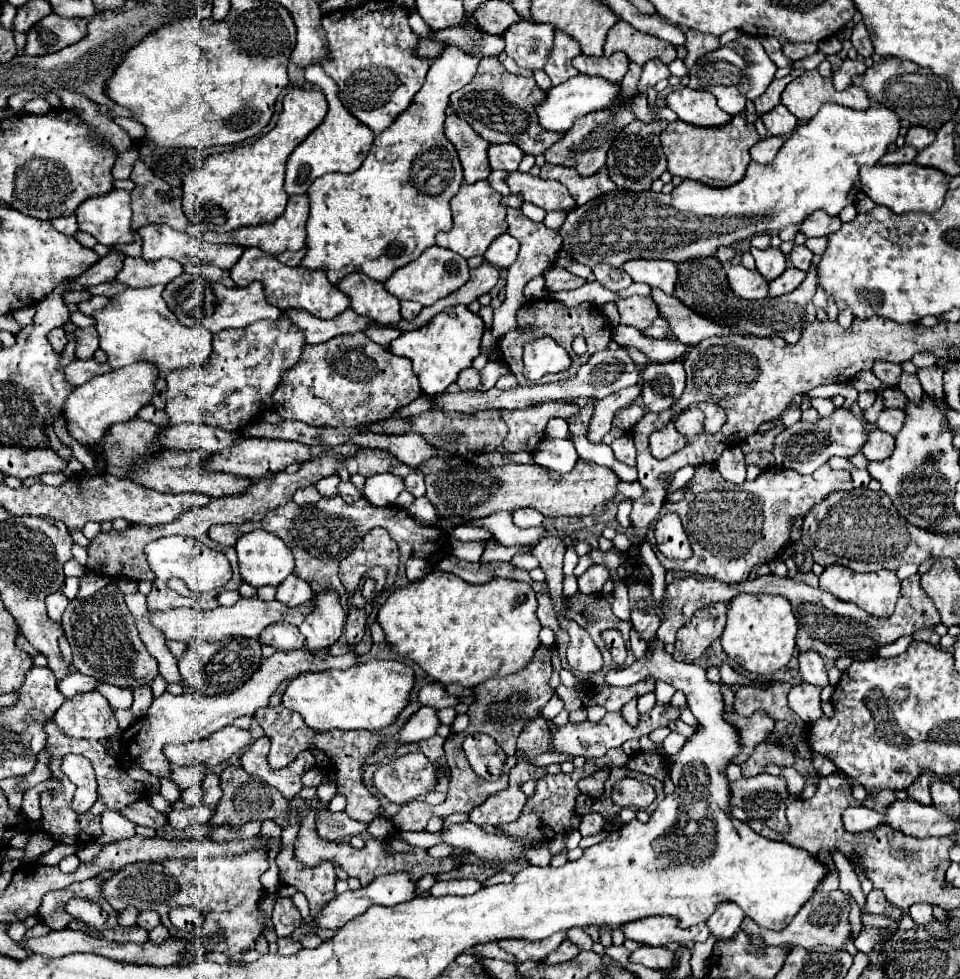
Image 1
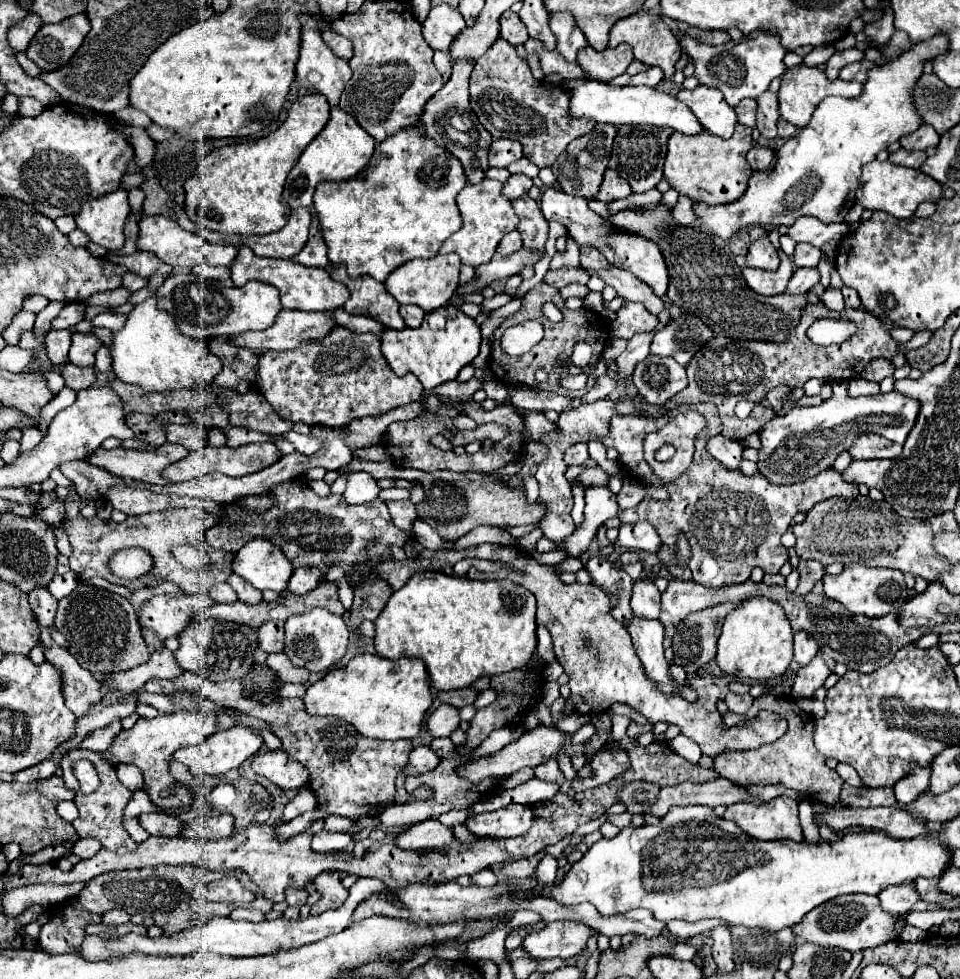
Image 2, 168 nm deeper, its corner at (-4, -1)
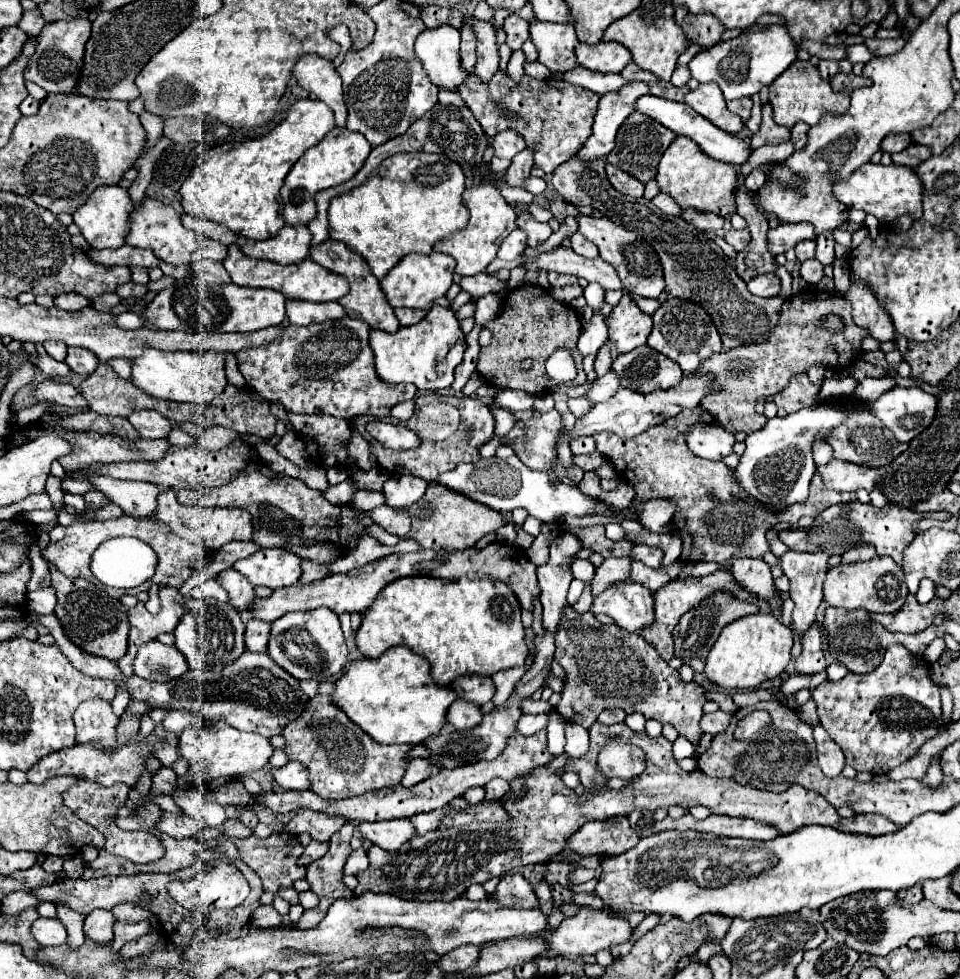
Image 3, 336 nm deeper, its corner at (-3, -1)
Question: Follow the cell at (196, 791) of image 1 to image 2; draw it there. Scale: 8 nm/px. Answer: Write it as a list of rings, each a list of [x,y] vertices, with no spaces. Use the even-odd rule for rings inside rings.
[[[229,709],[223,711],[211,711],[211,713],[203,713],[203,711],[173,711],[173,713],[159,713],[153,719],[139,719],[135,723],[133,729],[123,729],[109,753],[105,753],[103,757],[111,763],[111,765],[119,765],[119,763],[133,763],[141,769],[143,779],[145,779],[145,787],[147,787],[147,795],[151,797],[151,801],[159,807],[191,807],[195,803],[195,795],[193,791],[179,783],[171,771],[169,771],[169,759],[175,753],[175,749],[185,747],[185,745],[199,745],[207,735],[213,735],[217,731],[217,719],[221,715],[229,715]],[[163,791],[171,791],[169,797],[161,797]]]

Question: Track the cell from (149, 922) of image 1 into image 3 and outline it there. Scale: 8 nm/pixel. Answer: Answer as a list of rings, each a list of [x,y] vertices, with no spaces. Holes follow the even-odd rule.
[[[120,903],[112,909],[112,913],[120,923],[138,923],[142,919],[150,919],[150,913],[134,903]]]

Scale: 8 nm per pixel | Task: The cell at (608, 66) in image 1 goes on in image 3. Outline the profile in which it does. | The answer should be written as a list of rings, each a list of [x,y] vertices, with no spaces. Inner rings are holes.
[[[600,41],[598,45],[578,43],[574,53],[582,67],[598,73],[620,73],[632,61],[630,51],[620,43],[604,41]]]

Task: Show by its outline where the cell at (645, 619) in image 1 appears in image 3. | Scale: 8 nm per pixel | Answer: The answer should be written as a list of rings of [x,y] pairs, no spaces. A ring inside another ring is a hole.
[[[632,561],[632,571],[630,571],[630,575],[632,575],[634,583],[642,583],[644,587],[648,587],[648,589],[654,593],[654,591],[658,591],[662,585],[666,585],[668,581],[676,579],[678,573],[682,571],[682,567],[684,567],[682,561],[680,561],[680,565],[674,563],[674,565],[666,567],[666,569],[652,569],[652,567],[644,565],[642,561]]]

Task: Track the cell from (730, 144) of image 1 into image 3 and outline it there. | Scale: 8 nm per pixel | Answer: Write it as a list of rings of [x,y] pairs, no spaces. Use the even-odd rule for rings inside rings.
[[[676,137],[658,163],[656,183],[662,193],[668,193],[682,211],[694,209],[702,213],[716,213],[720,217],[734,213],[734,179],[736,169],[728,163],[718,163],[704,155],[688,137]]]

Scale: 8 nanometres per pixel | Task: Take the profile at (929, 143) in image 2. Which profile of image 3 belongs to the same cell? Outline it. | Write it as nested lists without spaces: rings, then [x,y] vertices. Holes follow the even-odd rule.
[[[892,133],[892,135],[886,135],[882,145],[880,145],[880,151],[884,153],[900,153],[902,149],[906,149],[908,145],[912,143],[910,135],[908,133]]]

